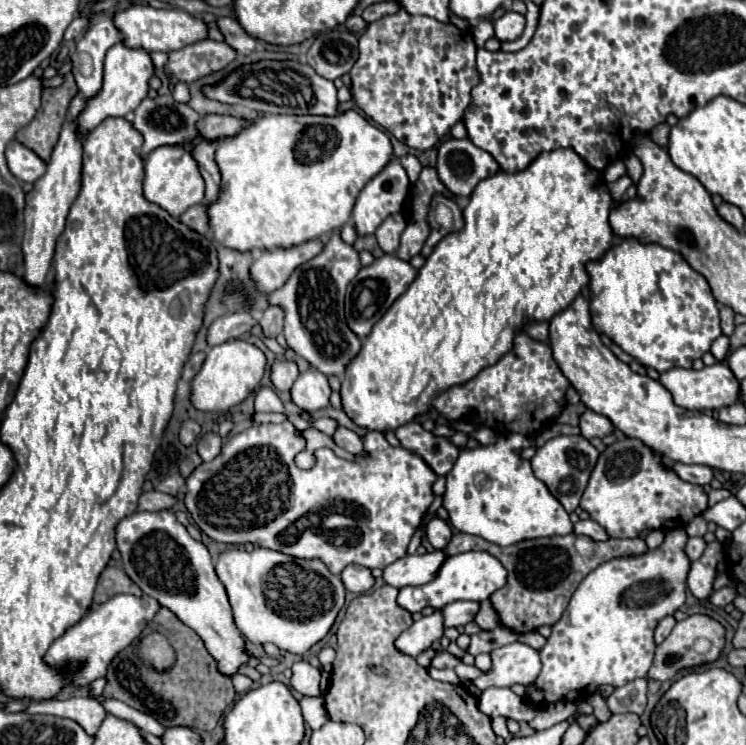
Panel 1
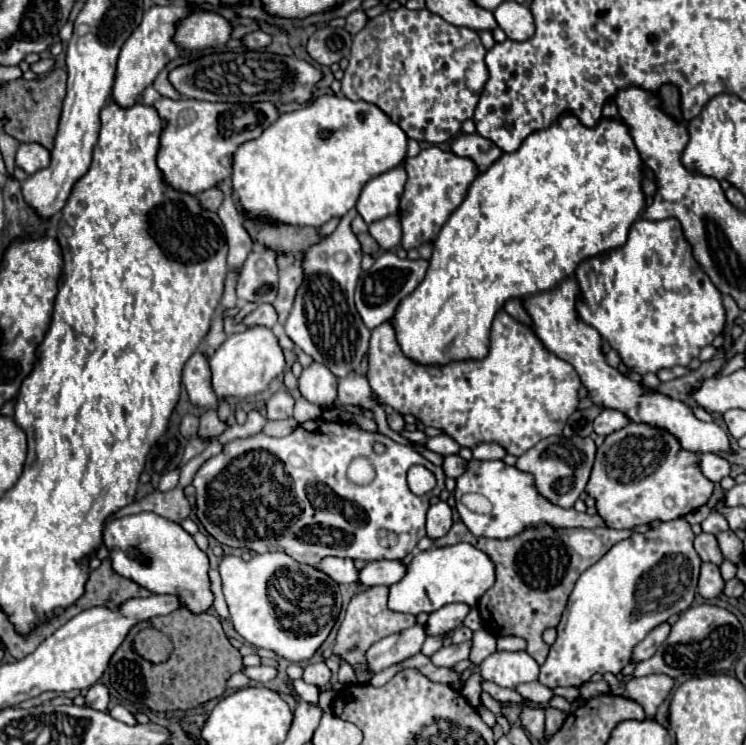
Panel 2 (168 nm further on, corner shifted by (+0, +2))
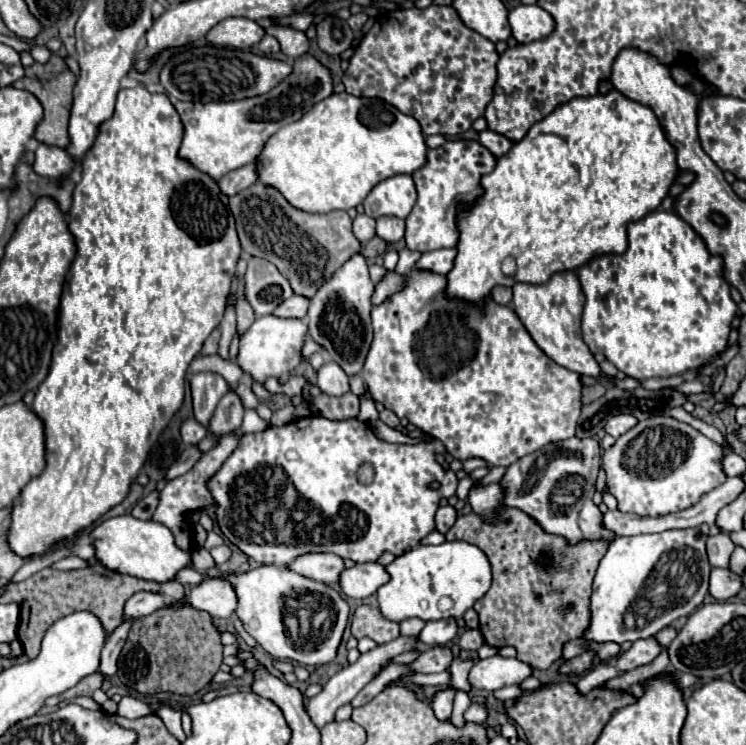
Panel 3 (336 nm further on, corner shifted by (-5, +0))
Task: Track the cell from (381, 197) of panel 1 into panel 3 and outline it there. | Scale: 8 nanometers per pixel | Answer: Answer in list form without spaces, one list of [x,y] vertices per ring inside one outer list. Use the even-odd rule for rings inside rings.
[[[393,175],[377,183],[365,197],[365,215],[377,217],[399,217],[405,219],[417,201],[415,185],[411,175]]]

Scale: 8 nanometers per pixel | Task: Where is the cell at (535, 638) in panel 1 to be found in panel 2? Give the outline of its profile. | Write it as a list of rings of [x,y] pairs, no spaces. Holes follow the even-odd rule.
[[[500,637],[498,639],[498,651],[524,651],[526,641],[520,637]]]

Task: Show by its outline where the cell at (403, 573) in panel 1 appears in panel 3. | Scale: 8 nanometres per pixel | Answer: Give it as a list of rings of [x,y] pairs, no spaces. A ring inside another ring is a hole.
[[[363,563],[341,573],[339,585],[347,597],[365,599],[377,593],[377,587],[389,581],[389,573],[381,563]]]

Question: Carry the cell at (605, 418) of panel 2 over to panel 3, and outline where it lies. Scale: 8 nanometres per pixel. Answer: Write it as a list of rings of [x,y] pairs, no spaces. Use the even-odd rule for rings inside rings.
[[[615,415],[613,419],[609,419],[609,421],[607,421],[605,431],[617,439],[619,435],[627,433],[635,423],[637,423],[637,419],[635,419],[633,415]]]

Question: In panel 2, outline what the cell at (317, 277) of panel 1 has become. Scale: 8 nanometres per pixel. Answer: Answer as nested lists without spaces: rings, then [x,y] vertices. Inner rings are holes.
[[[356,209],[348,211],[338,229],[308,251],[304,261],[304,283],[296,293],[294,307],[284,325],[286,335],[296,343],[296,347],[306,351],[316,363],[326,365],[336,377],[346,377],[350,371],[360,367],[370,337],[370,329],[354,307],[354,289],[362,271],[360,243],[350,229],[350,221],[357,214]]]

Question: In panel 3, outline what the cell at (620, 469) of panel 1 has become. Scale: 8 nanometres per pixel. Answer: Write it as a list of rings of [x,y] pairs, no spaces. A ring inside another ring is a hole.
[[[667,415],[639,421],[603,453],[607,489],[617,499],[617,509],[647,517],[683,511],[701,495],[721,485],[727,477],[721,469],[723,447],[701,435],[687,423]]]

